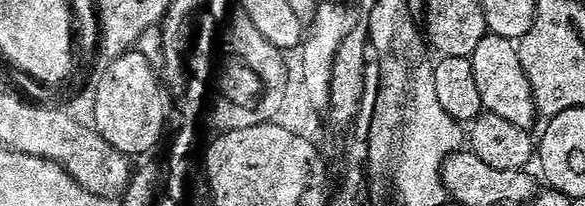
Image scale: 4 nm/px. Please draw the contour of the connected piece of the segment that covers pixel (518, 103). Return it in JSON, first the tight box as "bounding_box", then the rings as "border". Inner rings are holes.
{"bounding_box":[470,34,536,129],"border":[[[488,34],[480,38],[476,50],[470,55],[472,75],[476,78],[476,87],[480,90],[480,102],[485,111],[500,114],[500,118],[512,122],[512,126],[533,129],[536,113],[534,95],[528,82],[528,74],[524,74],[524,66],[520,64],[520,54],[515,41]]]}

